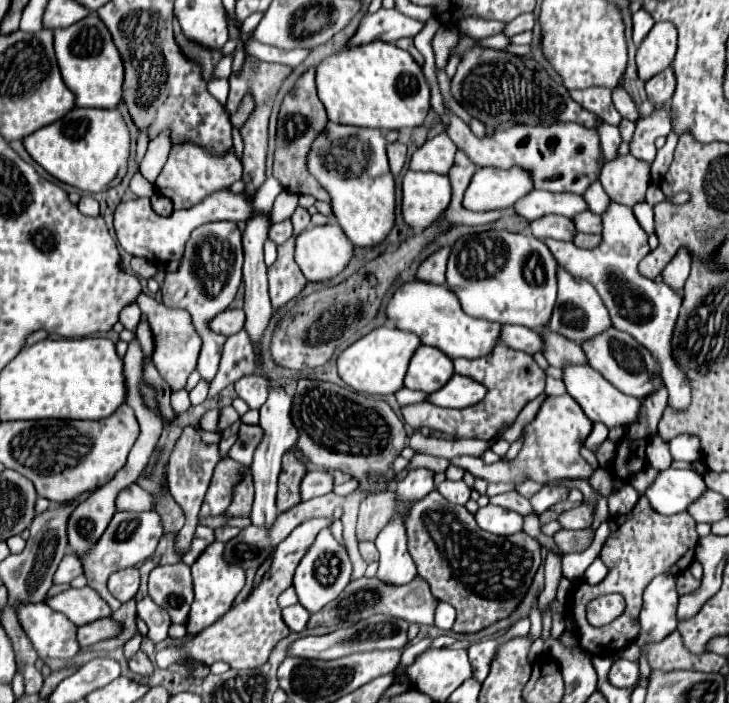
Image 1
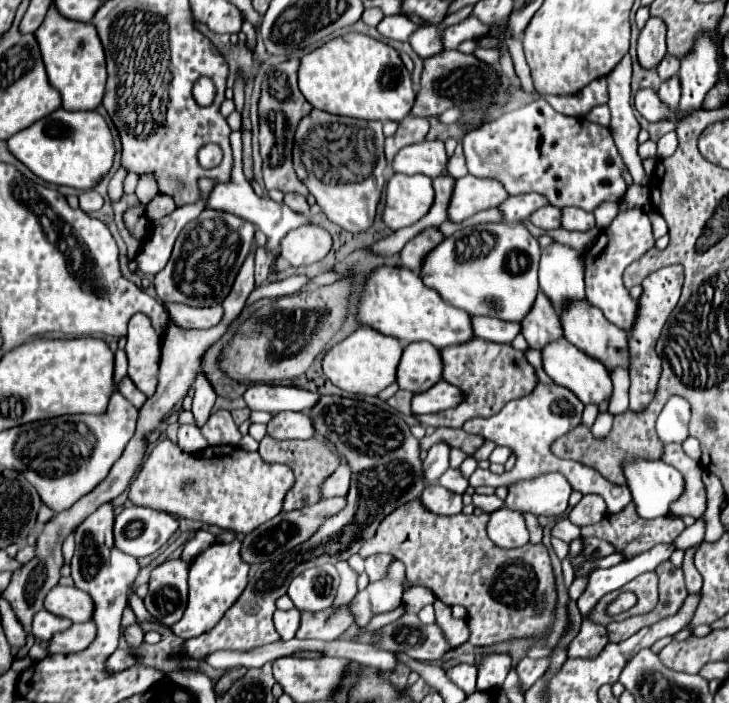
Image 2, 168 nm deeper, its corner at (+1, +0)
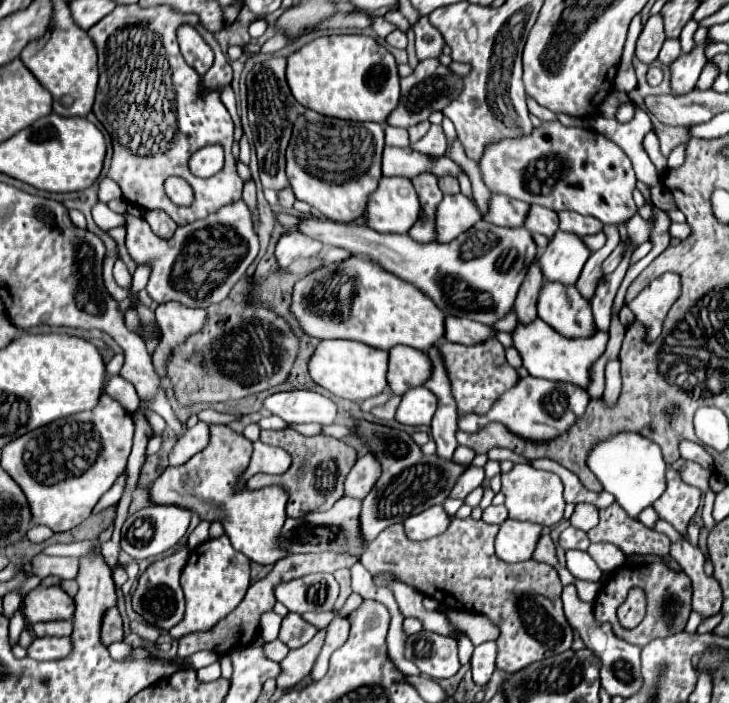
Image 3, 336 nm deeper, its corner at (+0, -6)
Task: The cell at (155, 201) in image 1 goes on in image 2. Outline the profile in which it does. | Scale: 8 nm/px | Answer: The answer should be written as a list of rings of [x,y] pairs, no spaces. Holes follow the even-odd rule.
[[[158,194],[158,196],[156,196],[156,198],[146,206],[146,216],[148,216],[152,222],[156,222],[156,220],[160,220],[160,218],[172,214],[174,210],[176,210],[174,200],[172,200],[170,196]]]

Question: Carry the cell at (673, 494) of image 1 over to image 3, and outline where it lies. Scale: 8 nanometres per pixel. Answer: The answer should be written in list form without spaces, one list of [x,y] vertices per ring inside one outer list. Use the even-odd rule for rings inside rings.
[[[617,432],[611,438],[595,444],[589,450],[587,466],[599,478],[603,490],[613,494],[631,518],[637,518],[643,508],[651,506],[665,492],[667,464],[661,448],[637,432]]]

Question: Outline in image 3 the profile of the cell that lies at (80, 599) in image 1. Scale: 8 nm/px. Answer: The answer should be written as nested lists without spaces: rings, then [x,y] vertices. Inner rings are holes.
[[[37,586],[23,598],[23,614],[29,626],[49,620],[71,620],[75,612],[73,598],[61,586]]]

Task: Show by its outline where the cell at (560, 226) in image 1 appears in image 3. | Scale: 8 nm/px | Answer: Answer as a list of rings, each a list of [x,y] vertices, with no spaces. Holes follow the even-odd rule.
[[[533,204],[529,214],[527,214],[527,218],[525,218],[525,228],[531,234],[539,232],[539,234],[551,238],[559,230],[559,220],[557,220],[557,214],[553,210]]]

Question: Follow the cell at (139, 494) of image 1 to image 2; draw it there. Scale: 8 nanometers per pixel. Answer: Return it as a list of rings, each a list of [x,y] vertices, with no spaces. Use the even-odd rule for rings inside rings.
[[[170,438],[160,440],[148,454],[148,468],[142,468],[138,478],[128,488],[128,500],[136,506],[162,510],[182,518],[202,522],[206,526],[218,526],[222,530],[248,534],[260,524],[268,522],[282,510],[286,490],[294,484],[294,474],[284,464],[268,464],[258,452],[246,452],[238,446],[208,446],[198,454],[186,454]]]

